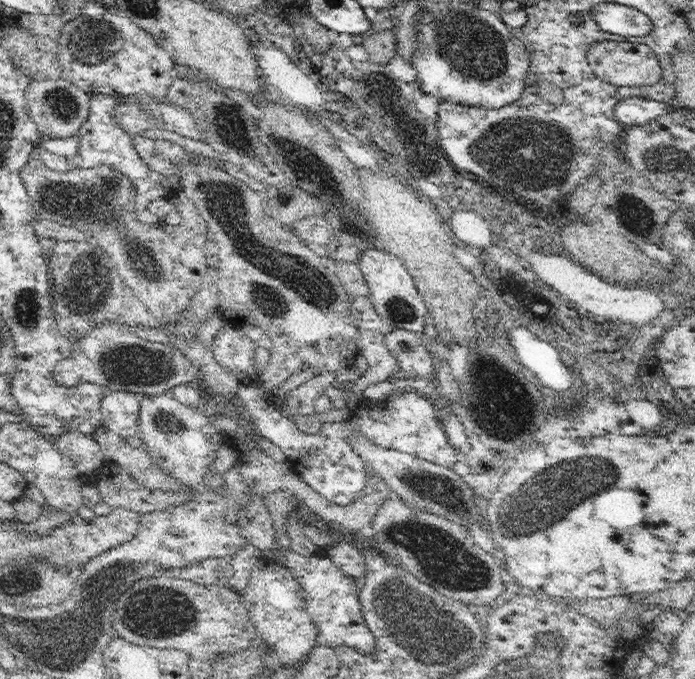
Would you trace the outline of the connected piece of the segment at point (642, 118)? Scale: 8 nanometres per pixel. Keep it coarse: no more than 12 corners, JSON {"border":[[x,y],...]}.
{"border":[[635,95],[613,105],[625,127],[650,121],[662,101]]}

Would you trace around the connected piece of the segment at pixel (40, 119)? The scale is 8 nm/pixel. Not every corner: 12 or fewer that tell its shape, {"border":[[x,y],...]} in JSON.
{"border":[[62,78],[32,80],[24,95],[40,134],[75,137],[92,95]]}

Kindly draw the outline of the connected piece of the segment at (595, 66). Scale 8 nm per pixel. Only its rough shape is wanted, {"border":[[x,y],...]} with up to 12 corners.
{"border":[[600,41],[587,54],[606,83],[652,85],[660,63],[646,44]]}

